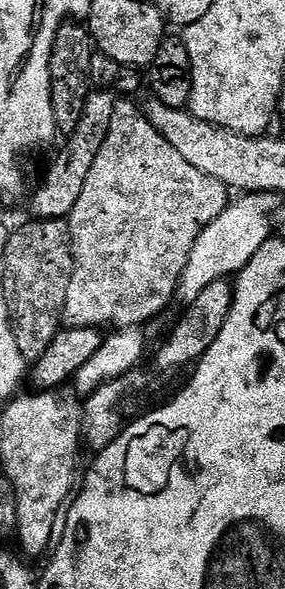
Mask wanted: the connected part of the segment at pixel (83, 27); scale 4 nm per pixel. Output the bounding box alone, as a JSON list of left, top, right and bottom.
[49,22,96,137]

